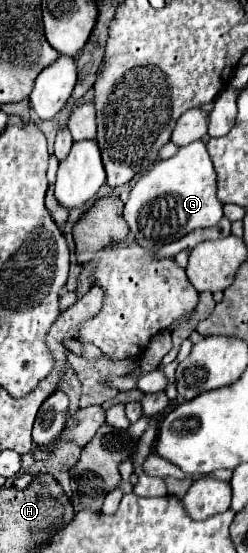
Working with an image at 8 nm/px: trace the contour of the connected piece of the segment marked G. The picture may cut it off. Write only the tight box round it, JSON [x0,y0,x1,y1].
[124,141,222,251]

